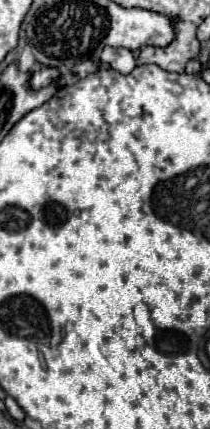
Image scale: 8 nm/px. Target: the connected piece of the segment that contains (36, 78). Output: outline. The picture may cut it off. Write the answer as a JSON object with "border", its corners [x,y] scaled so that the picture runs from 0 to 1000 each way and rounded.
{"border":[[[200,159],[143,172],[143,205],[152,210],[190,210],[210,200],[229,200],[238,191],[257,191],[286,177],[286,168],[267,159]]]}

